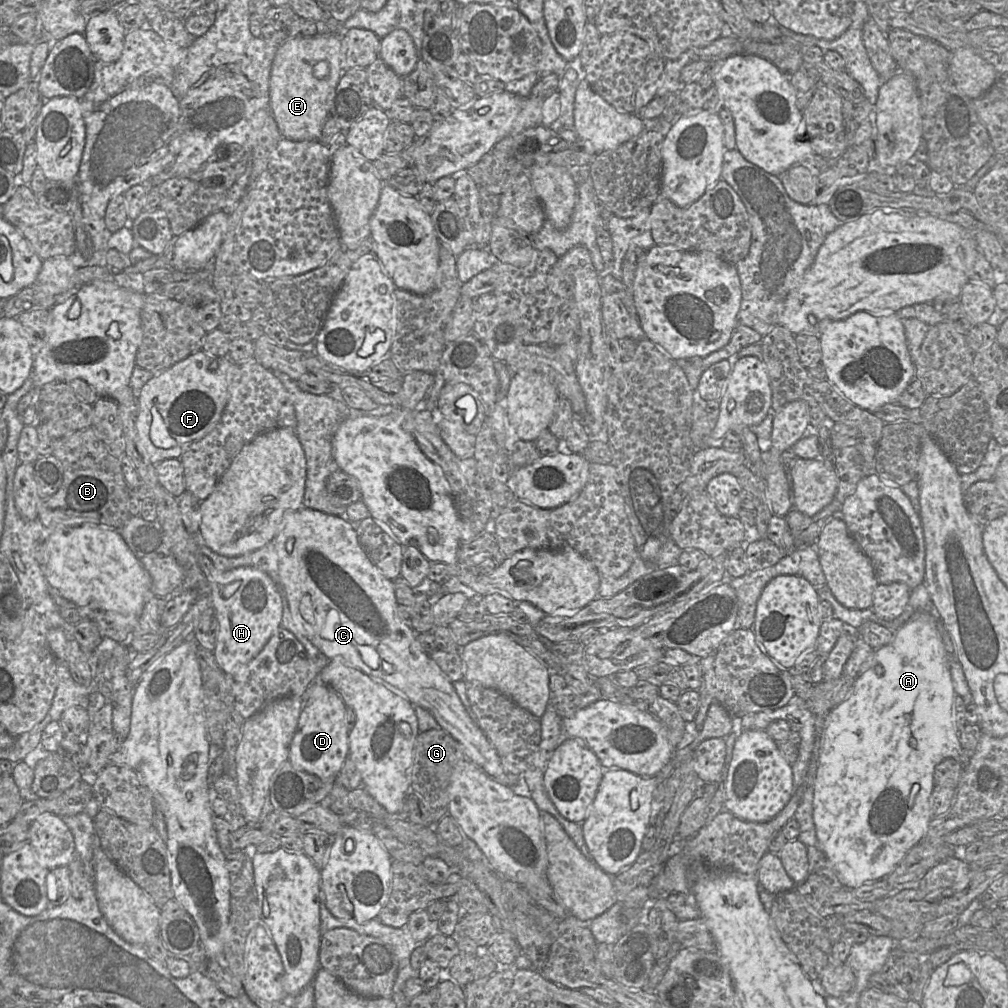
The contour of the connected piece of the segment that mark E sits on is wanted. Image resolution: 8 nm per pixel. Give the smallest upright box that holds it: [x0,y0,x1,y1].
[269,29,343,141]

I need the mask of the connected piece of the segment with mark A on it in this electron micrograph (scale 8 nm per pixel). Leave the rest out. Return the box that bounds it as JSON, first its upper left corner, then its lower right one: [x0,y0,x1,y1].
[813,612,964,890]

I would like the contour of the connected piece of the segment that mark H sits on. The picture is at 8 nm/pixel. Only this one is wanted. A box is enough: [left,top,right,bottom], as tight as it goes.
[196,539,282,677]

